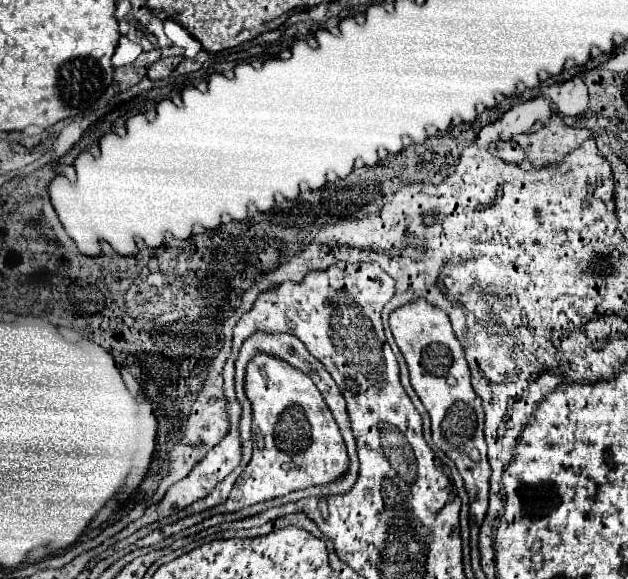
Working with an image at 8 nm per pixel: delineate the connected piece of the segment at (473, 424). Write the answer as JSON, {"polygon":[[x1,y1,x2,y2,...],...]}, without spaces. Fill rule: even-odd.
{"polygon":[[425,299,411,301,389,317,391,333,395,343,409,367,411,387,425,405,431,417,433,443,457,465,467,493,469,493,469,515,479,527,485,519,489,477,491,467,487,461,487,443,483,437,483,407,471,387,471,373,465,361,465,353,455,339,449,317,439,307,433,307]]}

